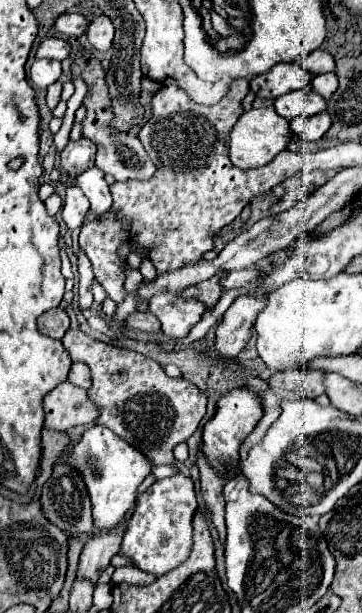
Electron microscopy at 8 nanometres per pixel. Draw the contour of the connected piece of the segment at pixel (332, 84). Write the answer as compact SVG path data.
M333 72L313 76L313 90L317 94L321 94L325 100L329 100L333 96L333 92L337 90L337 76Z

